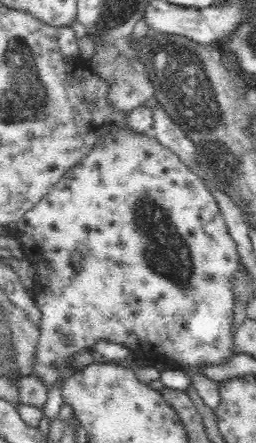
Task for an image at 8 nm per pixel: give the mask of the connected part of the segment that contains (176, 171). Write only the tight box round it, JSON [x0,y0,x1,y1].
[16,128,240,390]

